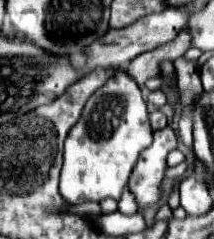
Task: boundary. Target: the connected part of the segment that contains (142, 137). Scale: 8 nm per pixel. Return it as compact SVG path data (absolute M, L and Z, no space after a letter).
M117 68L115 74L87 100L77 124L65 140L65 158L61 168L61 196L69 204L101 202L105 198L121 198L139 152L151 144L149 110L137 82L127 70Z

